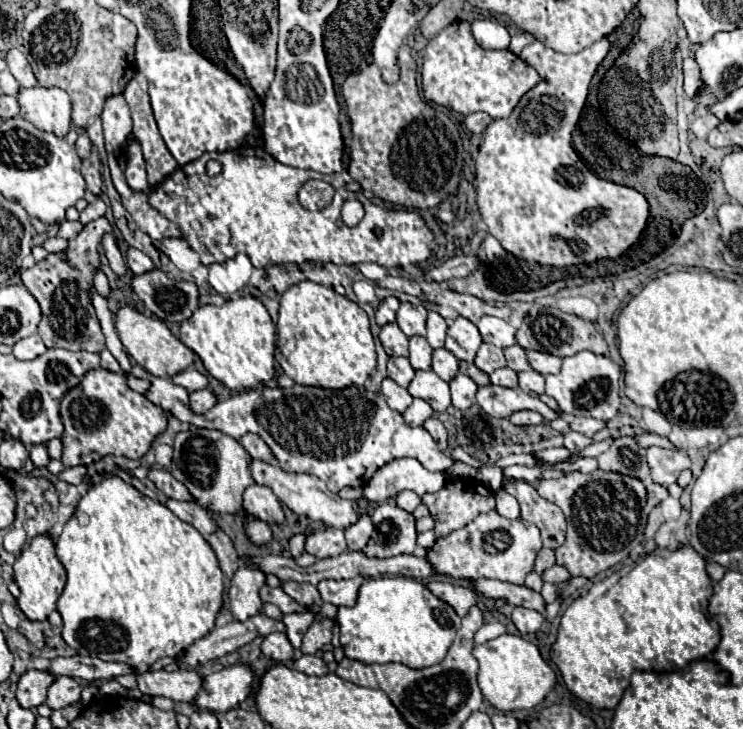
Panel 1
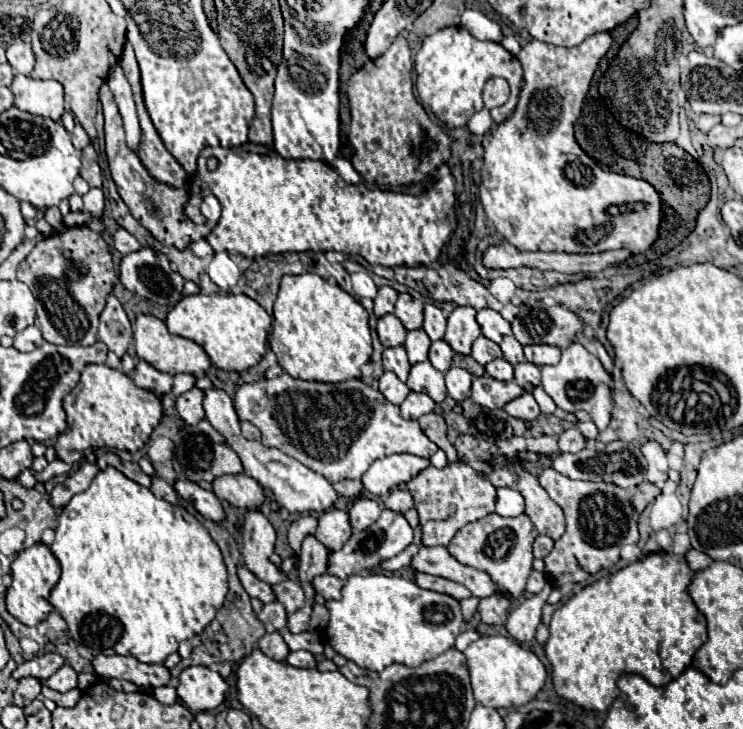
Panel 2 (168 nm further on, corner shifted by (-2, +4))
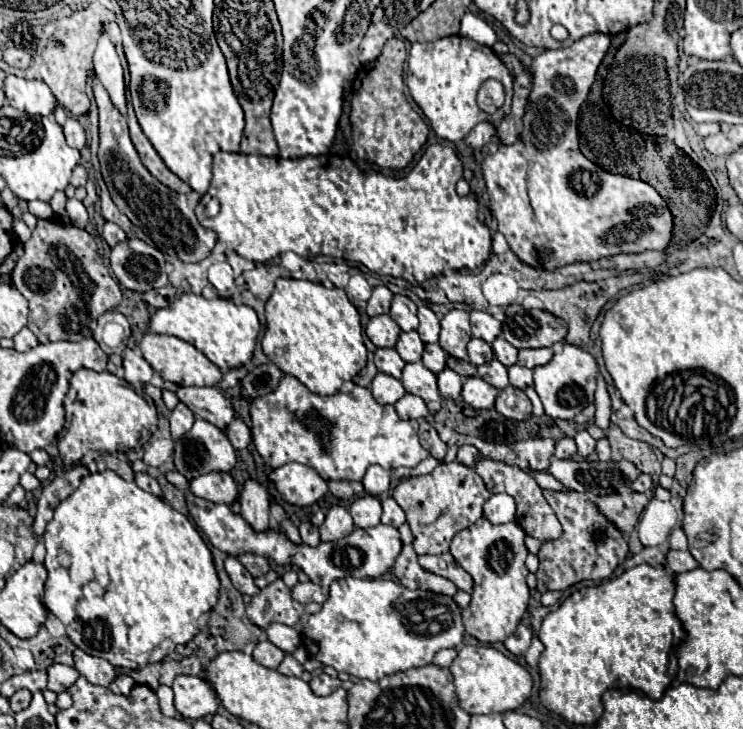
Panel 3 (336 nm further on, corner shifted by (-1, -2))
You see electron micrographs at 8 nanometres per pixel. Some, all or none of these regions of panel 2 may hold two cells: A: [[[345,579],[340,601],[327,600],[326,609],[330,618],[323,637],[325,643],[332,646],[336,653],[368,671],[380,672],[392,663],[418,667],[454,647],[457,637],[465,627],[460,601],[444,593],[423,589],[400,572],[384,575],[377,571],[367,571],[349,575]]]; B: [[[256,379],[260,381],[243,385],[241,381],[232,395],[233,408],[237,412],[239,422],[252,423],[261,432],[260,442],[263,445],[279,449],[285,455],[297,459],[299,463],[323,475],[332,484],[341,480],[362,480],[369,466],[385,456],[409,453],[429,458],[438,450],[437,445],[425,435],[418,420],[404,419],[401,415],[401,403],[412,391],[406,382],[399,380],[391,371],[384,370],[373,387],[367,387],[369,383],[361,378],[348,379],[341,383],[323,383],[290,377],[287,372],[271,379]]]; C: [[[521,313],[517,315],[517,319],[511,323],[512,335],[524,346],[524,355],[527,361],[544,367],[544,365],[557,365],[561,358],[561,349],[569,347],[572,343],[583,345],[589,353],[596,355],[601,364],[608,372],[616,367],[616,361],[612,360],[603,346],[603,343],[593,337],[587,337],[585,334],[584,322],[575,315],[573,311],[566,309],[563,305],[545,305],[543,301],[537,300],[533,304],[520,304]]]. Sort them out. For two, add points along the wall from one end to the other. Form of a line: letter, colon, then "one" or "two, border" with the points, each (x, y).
A: one
B: two, border (376, 386), (388, 400), (399, 406)
C: two, border (523, 345), (546, 343), (561, 348)

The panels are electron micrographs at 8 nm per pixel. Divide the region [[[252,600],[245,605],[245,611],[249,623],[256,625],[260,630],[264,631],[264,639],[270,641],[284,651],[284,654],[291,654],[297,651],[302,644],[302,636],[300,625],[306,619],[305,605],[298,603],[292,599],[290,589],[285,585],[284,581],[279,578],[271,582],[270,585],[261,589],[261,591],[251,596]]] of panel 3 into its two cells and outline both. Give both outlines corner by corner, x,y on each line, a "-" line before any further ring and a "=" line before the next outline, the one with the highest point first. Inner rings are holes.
281,578
251,598
245,605
247,619
260,630
266,630
274,622
297,628
306,619
305,605
292,599
289,587
=
277,622
272,623
264,630
263,637
284,651
284,654
296,652
302,644
300,627
294,628

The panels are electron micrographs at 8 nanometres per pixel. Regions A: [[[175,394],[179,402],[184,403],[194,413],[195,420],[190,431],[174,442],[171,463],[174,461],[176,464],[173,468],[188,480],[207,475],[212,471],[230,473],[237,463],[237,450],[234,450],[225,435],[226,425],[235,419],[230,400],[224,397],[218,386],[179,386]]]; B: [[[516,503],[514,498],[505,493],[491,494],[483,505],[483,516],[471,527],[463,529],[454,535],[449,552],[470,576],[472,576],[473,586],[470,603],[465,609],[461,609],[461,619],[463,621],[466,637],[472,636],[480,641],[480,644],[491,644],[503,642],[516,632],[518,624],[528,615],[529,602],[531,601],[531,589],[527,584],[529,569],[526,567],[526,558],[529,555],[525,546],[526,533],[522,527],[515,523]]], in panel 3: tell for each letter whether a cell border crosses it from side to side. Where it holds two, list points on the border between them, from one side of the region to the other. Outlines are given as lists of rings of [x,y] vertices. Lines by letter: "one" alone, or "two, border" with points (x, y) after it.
A: two, border (195, 418), (204, 418), (224, 431)
B: two, border (483, 516), (494, 524), (508, 521), (514, 522)

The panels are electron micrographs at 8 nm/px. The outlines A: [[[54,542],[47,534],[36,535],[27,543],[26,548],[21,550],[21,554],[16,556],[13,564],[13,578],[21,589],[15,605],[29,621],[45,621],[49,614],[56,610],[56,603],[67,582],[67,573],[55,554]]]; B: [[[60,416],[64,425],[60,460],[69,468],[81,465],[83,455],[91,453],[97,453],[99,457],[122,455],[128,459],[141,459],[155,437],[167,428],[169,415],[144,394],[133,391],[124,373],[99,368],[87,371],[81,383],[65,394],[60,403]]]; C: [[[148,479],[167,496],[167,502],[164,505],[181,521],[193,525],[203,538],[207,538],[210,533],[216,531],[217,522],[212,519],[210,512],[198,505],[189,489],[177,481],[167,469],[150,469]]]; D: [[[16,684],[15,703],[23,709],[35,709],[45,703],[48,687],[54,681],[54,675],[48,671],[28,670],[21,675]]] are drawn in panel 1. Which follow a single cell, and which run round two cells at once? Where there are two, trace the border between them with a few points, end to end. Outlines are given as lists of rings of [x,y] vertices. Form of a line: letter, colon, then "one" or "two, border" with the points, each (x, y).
A: one
B: one
C: two, border (167, 498), (192, 500), (195, 502)
D: one

